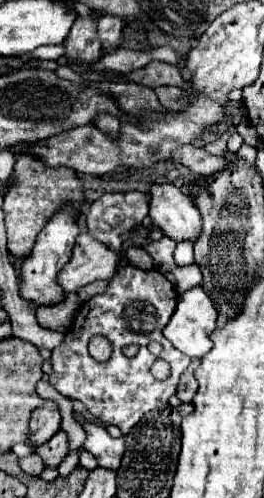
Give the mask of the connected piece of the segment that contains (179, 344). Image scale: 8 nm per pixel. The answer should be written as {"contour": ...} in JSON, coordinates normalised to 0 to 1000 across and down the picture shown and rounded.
{"contour":[[[731,574],[716,582],[701,582],[701,586],[678,586],[663,627],[655,627],[640,651],[625,655],[617,671],[693,711],[708,711],[723,719],[761,719],[807,695],[792,675],[814,663],[814,647],[822,647],[822,622],[807,614],[807,602],[769,586],[761,574]]]}

